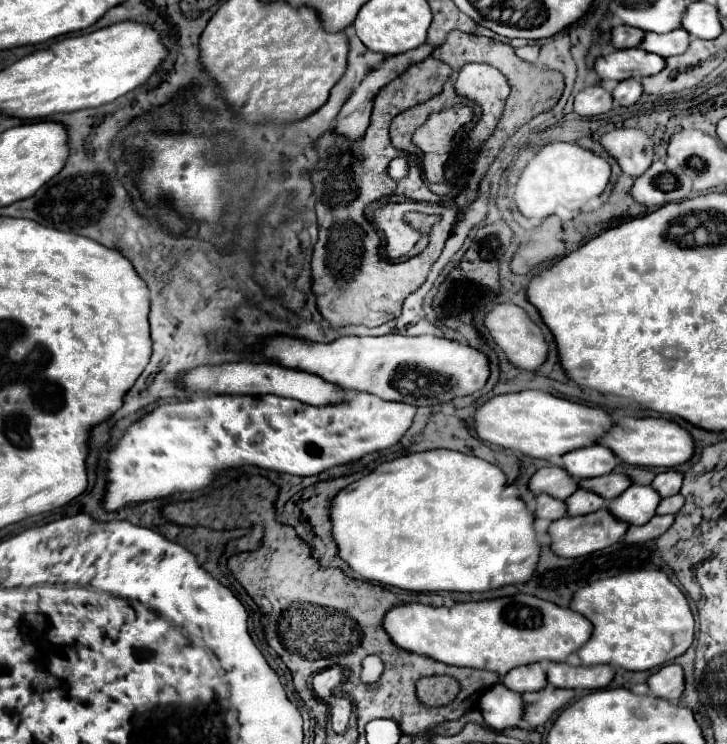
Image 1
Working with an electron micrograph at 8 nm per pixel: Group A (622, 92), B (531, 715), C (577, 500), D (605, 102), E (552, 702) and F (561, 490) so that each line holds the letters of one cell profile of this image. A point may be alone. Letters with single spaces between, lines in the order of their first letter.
A
B E
C
D
F

